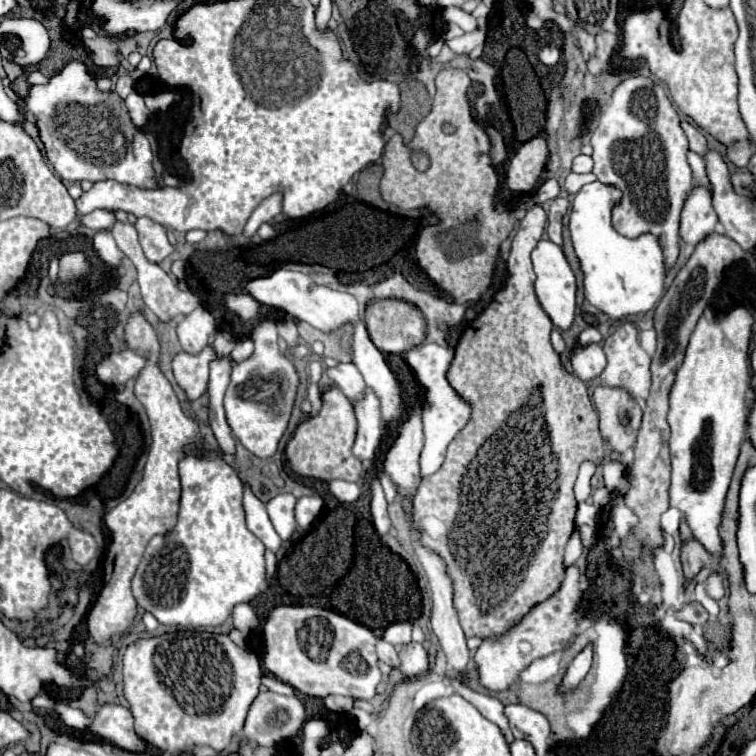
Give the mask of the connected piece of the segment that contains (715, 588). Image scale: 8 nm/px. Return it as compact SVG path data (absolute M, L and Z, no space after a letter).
M713 573L713 575L709 577L709 581L707 581L705 589L707 589L707 595L709 595L709 597L713 597L713 599L721 599L721 597L725 595L723 581L721 581L721 577L719 577L717 573Z

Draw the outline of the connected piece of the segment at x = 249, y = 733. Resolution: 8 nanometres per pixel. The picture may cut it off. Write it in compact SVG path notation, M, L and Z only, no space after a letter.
M263 691L251 703L243 735L257 745L273 747L283 739L291 739L303 727L307 715L303 703L293 695L277 695Z

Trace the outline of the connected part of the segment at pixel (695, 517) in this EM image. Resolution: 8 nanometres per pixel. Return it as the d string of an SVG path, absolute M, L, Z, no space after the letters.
M737 305L725 315L701 315L697 327L689 339L683 365L675 375L675 383L669 393L669 417L667 423L671 427L671 505L681 509L685 515L693 535L709 549L709 553L721 553L721 539L717 537L717 525L721 523L721 509L725 501L725 493L729 489L729 481L737 463L739 447L745 437L745 393L751 381L751 365L749 365L749 345L753 337L753 315L745 305Z

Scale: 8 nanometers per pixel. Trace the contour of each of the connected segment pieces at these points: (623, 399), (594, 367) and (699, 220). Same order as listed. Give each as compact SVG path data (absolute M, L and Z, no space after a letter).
M599 385L593 389L593 405L599 413L599 429L609 447L617 453L629 449L641 425L641 407L627 389Z
M575 341L571 349L571 365L581 381L591 381L605 369L605 353L601 345L579 345Z
M695 183L681 209L681 239L697 245L697 241L715 231L715 223L717 215L713 213L709 189Z

